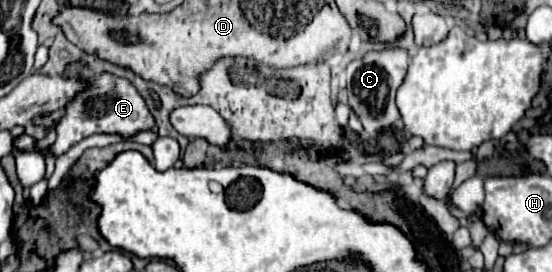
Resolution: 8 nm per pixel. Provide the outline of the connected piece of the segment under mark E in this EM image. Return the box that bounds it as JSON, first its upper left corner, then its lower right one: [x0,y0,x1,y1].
[52,61,154,155]

